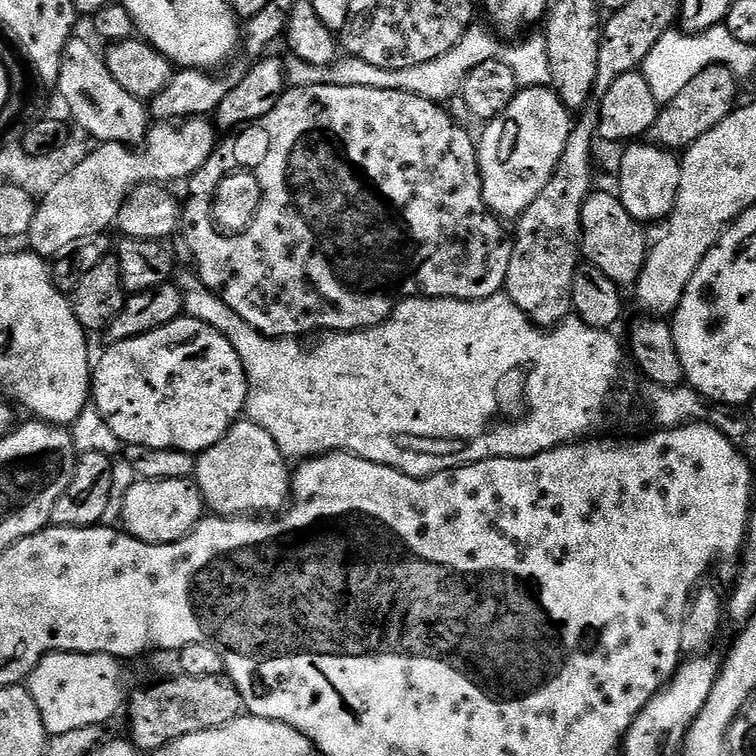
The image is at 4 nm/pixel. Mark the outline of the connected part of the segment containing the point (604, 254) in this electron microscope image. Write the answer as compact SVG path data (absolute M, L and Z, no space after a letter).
M593 190L582 206L582 234L580 250L587 263L598 266L610 282L621 286L635 285L636 279L642 274L644 263L648 257L650 239L644 233L645 225L635 220L626 210L619 195L615 191L600 192Z

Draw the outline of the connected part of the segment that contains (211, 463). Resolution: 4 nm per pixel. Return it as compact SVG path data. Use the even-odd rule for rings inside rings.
M247 418L237 420L222 439L196 456L194 483L202 494L205 509L218 516L279 514L292 494L290 464L278 450L278 442Z

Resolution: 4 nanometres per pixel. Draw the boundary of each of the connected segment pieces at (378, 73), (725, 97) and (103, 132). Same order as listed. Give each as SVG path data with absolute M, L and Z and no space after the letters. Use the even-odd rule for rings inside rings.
M473 22L458 42L458 46L446 50L442 58L434 58L434 62L422 62L422 66L410 66L410 70L382 70L382 66L370 66L370 62L351 58L340 58L329 67L319 68L292 58L286 64L288 83L294 88L311 84L370 86L374 90L402 90L410 94L418 94L418 98L448 102L444 100L450 99L455 92L457 95L464 80L474 69L482 66L482 62L501 60L506 62L506 66L510 66L510 70L514 70L514 78L520 83L521 88L542 88L551 85L550 58L546 54L543 35L536 34L529 40L521 39L519 42L502 42L501 37L487 23L484 24ZM520 42L521 44L516 44Z
M724 64L706 66L702 74L697 74L678 93L678 98L661 107L660 117L649 130L647 139L658 148L683 150L690 147L694 142L698 142L698 138L702 138L702 134L710 134L710 130L714 130L714 126L718 126L718 122L725 120L737 107L736 84L737 76Z
M84 40L69 43L66 55L62 58L62 70L58 74L55 87L60 88L60 96L72 115L71 123L81 128L96 142L106 144L143 145L150 127L150 112L145 101L126 94L110 74L103 59Z

